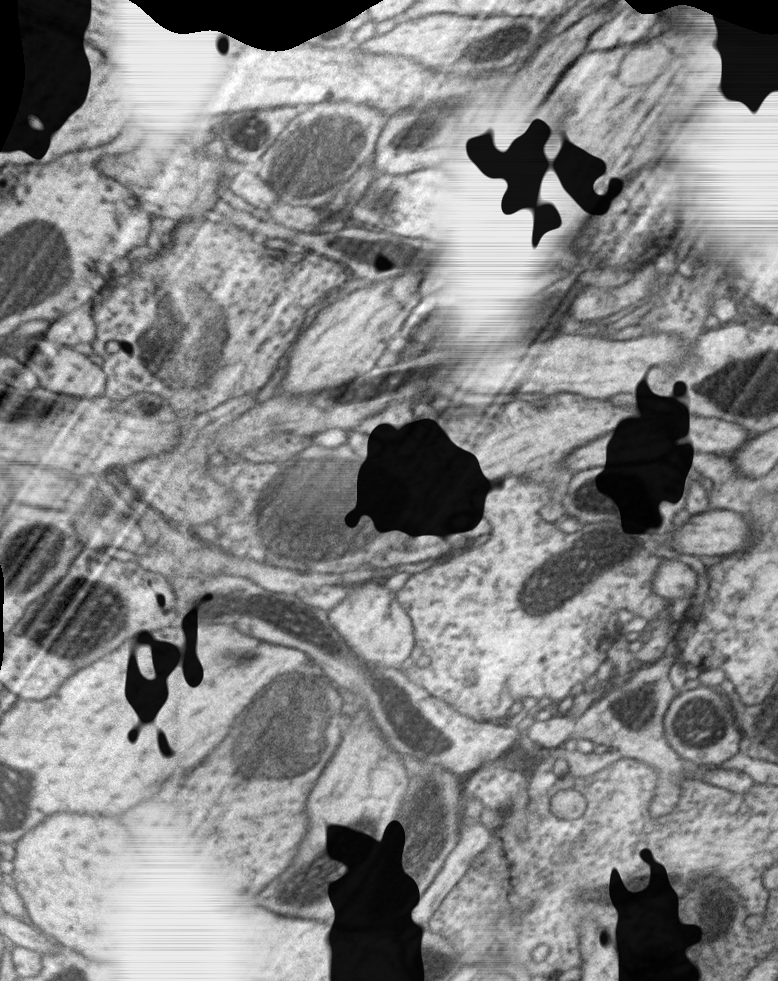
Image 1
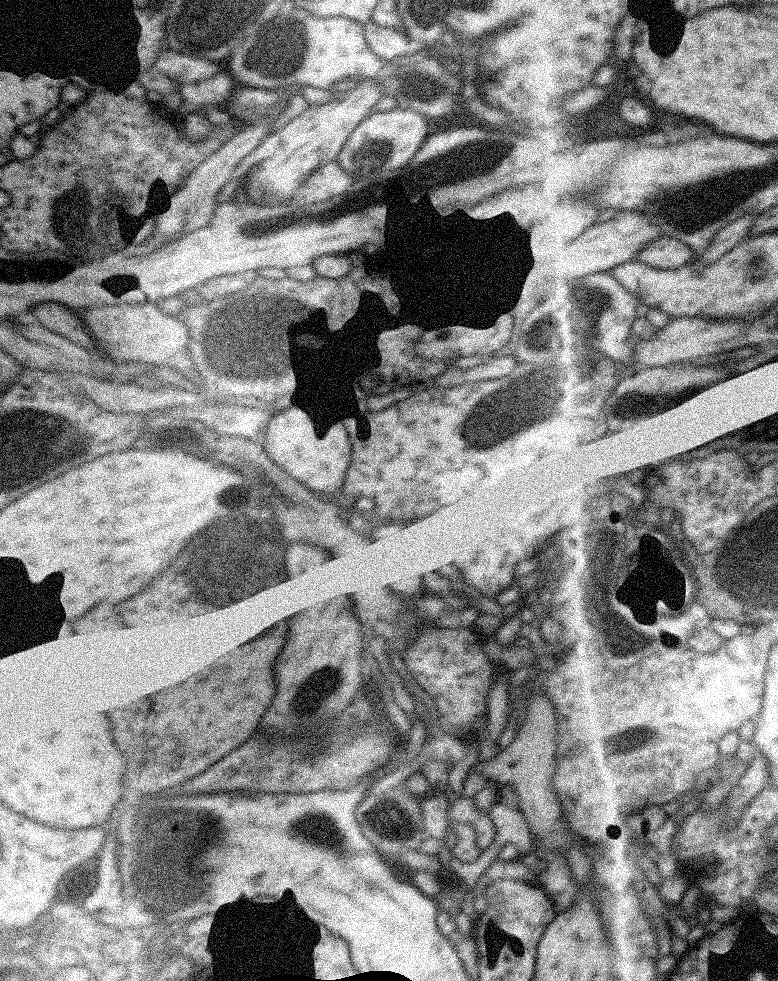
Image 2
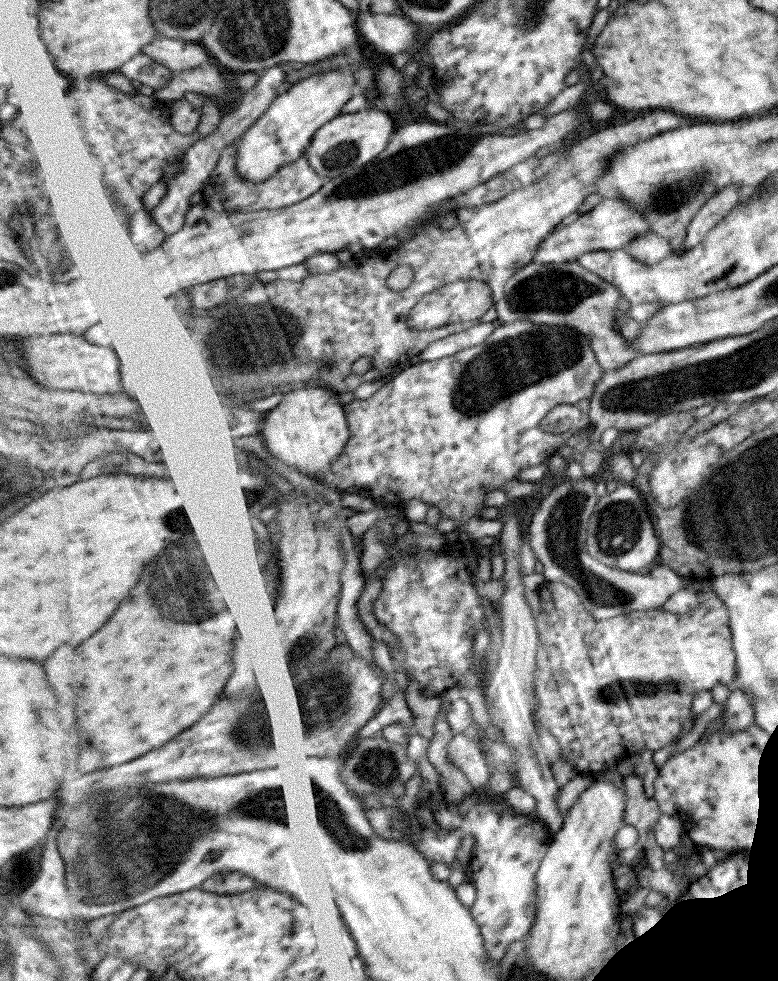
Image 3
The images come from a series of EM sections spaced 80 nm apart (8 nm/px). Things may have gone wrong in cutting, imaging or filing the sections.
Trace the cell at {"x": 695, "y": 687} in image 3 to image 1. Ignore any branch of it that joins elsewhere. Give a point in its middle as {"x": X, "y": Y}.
{"x": 618, "y": 863}

